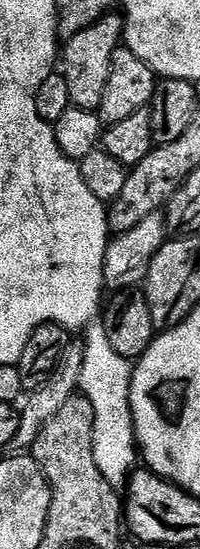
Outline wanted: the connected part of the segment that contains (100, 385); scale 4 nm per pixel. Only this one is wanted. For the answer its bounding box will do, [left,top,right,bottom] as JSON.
[78,332,140,490]

